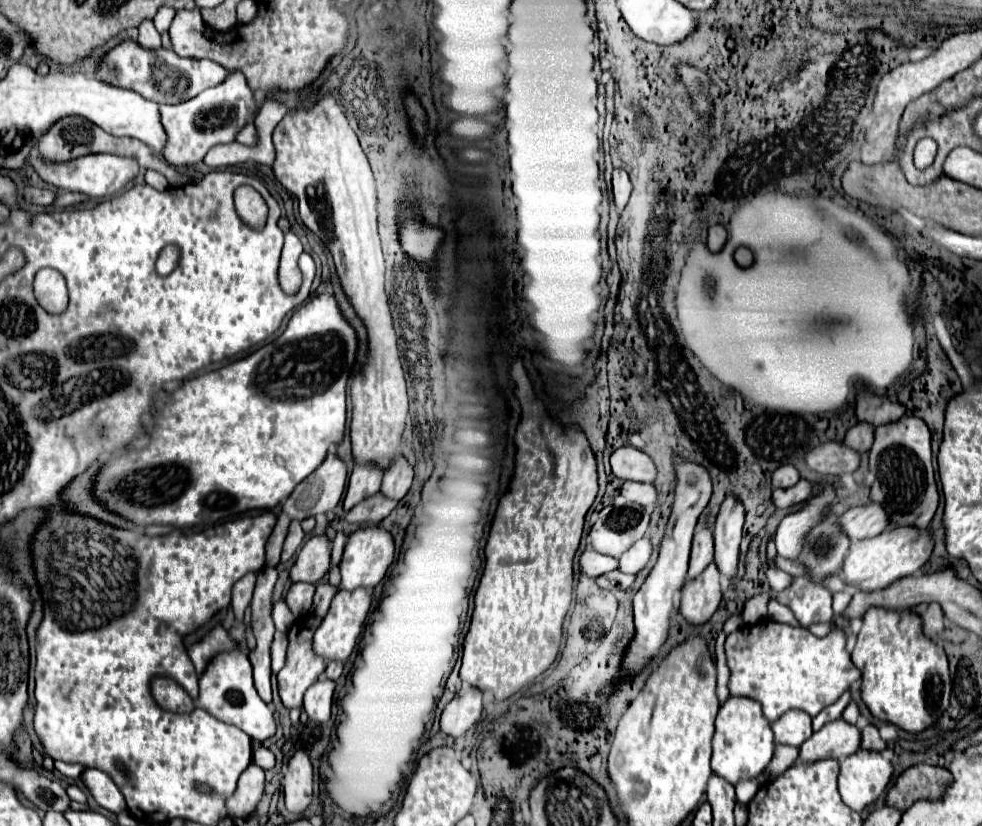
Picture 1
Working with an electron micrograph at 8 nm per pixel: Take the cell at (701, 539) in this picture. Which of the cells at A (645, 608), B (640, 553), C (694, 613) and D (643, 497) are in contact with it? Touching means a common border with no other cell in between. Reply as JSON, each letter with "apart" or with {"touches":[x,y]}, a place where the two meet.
{"A":{"touches":[690,550]},"B":"apart","C":{"touches":[700,572]},"D":"apart"}

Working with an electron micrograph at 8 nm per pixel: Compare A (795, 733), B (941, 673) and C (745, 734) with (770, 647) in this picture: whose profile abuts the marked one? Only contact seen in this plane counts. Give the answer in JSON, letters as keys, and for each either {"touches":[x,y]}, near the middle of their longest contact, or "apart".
{"A":{"touches":[793,709]},"B":{"touches":[855,664]},"C":{"touches":[756,701]}}

